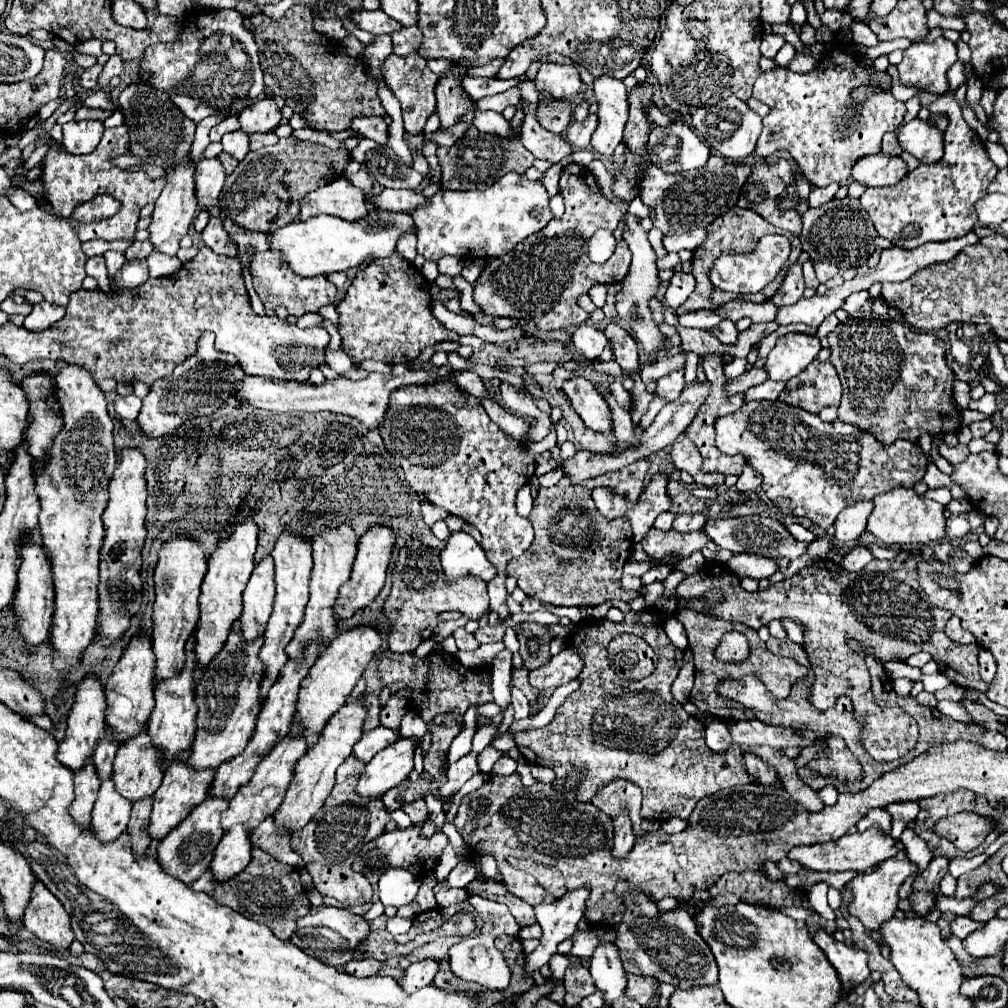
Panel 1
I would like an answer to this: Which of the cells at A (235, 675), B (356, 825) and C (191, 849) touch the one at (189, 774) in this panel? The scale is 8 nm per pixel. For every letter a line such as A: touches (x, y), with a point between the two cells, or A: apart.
A: touches (198, 769)
B: apart
C: touches (185, 817)

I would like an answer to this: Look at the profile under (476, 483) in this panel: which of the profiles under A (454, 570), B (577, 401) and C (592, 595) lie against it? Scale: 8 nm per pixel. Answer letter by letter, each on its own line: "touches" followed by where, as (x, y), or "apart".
A: touches (489, 561)
B: apart
C: touches (525, 549)

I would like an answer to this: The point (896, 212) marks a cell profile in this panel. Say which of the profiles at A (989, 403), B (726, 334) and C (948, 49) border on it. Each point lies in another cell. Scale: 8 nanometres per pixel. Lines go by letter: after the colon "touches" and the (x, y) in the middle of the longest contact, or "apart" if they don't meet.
A: apart
B: apart
C: touches (948, 77)

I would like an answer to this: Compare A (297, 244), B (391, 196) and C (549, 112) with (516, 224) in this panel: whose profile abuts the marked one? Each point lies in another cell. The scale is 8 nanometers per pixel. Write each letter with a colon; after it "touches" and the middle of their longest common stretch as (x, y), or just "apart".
A: touches (413, 222)
B: touches (419, 205)
C: apart

